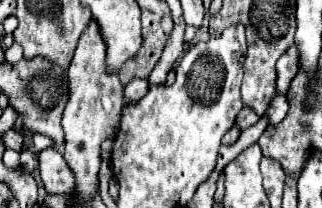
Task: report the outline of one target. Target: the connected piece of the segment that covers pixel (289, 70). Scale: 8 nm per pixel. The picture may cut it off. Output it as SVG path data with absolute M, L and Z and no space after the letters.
M290 46L280 58L278 58L278 64L276 64L276 72L278 72L278 80L276 80L276 96L280 94L286 94L292 78L296 76L298 72L298 48L296 46Z

